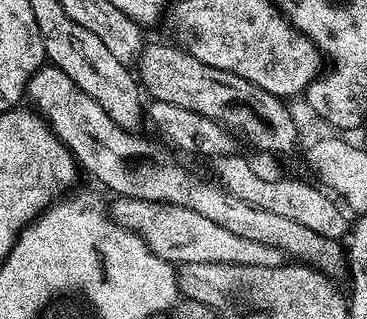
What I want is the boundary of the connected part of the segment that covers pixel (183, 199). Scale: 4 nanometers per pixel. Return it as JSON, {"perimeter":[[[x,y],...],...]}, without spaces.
{"perimeter":[[[44,65],[34,73],[28,85],[27,99],[33,103],[38,115],[48,123],[49,128],[63,141],[73,158],[77,160],[80,170],[94,175],[112,194],[125,199],[142,199],[156,203],[183,205],[193,209],[195,213],[215,221],[215,225],[223,225],[223,229],[237,234],[239,237],[251,237],[253,241],[278,248],[288,256],[312,265],[318,271],[330,277],[337,277],[347,267],[347,255],[342,244],[336,239],[328,239],[307,225],[299,225],[299,221],[290,221],[287,217],[278,217],[275,213],[267,213],[255,205],[247,205],[239,197],[230,195],[224,187],[214,182],[204,183],[199,176],[176,163],[166,146],[160,142],[152,143],[144,139],[141,133],[124,131],[99,106],[99,101],[87,97],[63,69],[52,65]]]}

